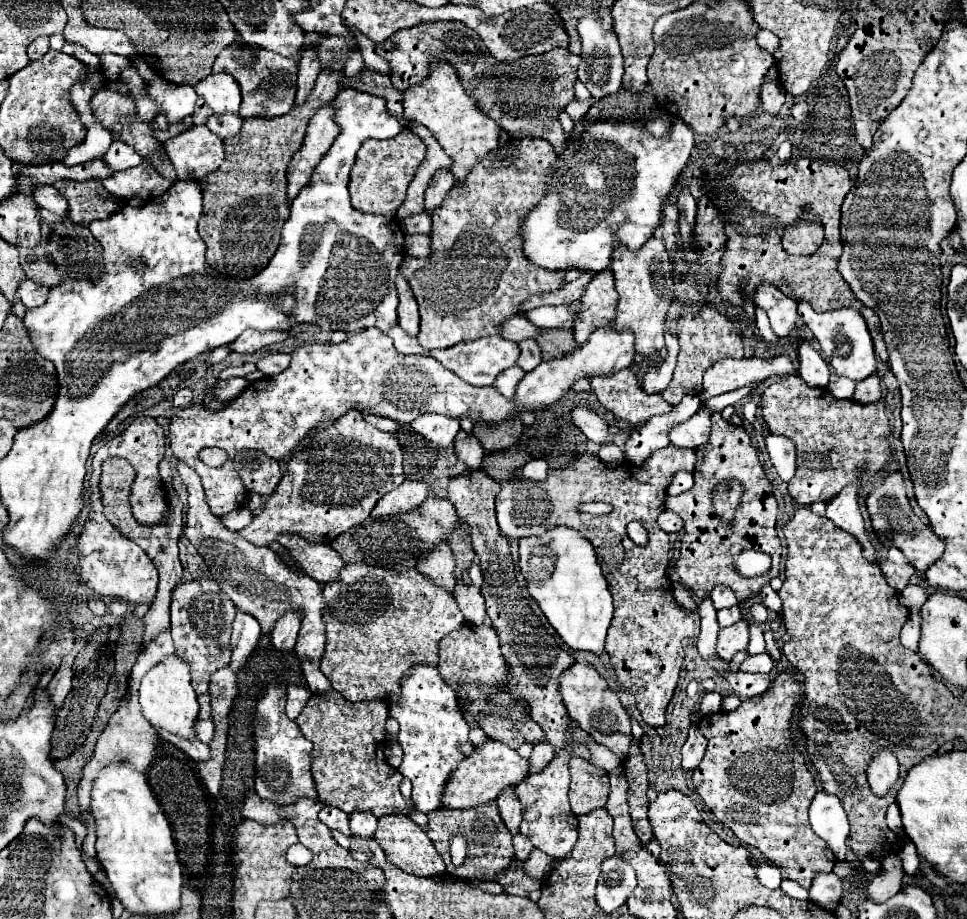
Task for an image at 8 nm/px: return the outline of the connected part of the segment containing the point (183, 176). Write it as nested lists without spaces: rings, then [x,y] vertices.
[[[206,125],[190,127],[190,131],[184,131],[184,133],[176,135],[174,139],[168,139],[164,143],[164,147],[166,147],[166,153],[172,161],[172,165],[174,165],[176,177],[180,181],[200,181],[208,173],[214,173],[224,161],[224,143]]]

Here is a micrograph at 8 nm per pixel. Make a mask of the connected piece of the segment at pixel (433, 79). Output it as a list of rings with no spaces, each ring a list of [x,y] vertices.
[[[430,61],[424,83],[412,85],[404,91],[404,107],[410,121],[420,121],[434,133],[438,143],[452,157],[452,173],[460,181],[470,173],[474,163],[496,151],[500,143],[500,127],[486,117],[476,105],[476,99],[462,89],[460,75],[448,61]]]

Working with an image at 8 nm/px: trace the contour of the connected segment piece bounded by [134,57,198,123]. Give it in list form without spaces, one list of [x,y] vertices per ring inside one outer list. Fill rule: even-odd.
[[[140,57],[134,59],[134,63],[136,63],[136,69],[140,71],[140,75],[148,81],[148,89],[150,89],[154,101],[158,103],[158,109],[166,113],[168,123],[182,121],[184,117],[192,115],[194,103],[198,99],[192,85],[174,85],[174,83],[168,83],[168,81],[156,77],[152,73],[152,69],[144,61],[140,61]]]

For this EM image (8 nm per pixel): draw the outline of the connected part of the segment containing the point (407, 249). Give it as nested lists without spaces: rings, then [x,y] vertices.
[[[406,235],[404,237],[404,253],[410,257],[428,257],[430,253],[430,237],[428,235]]]

